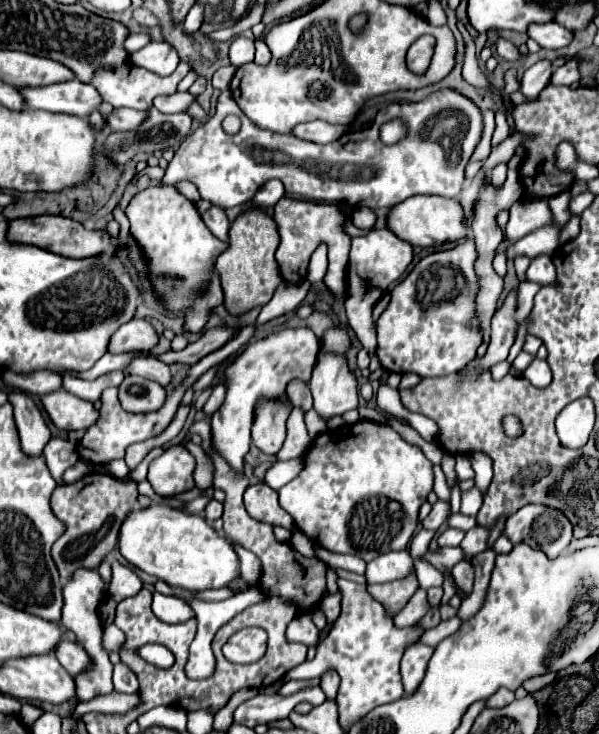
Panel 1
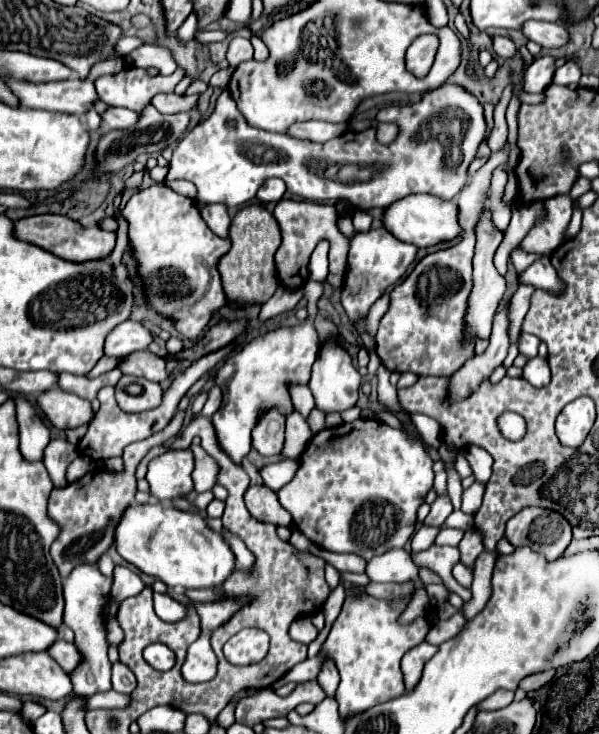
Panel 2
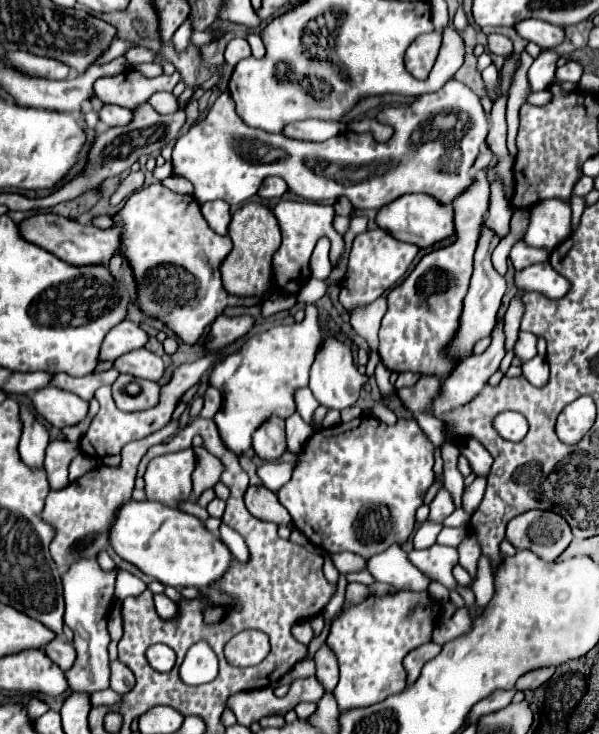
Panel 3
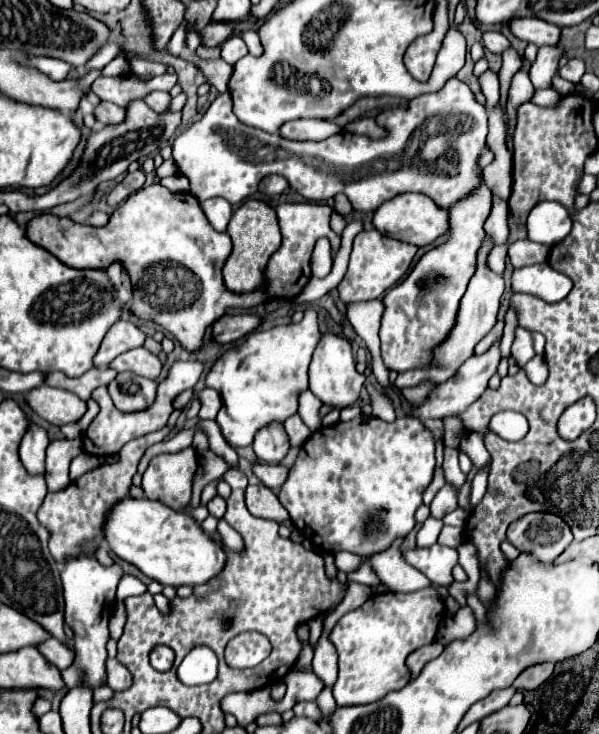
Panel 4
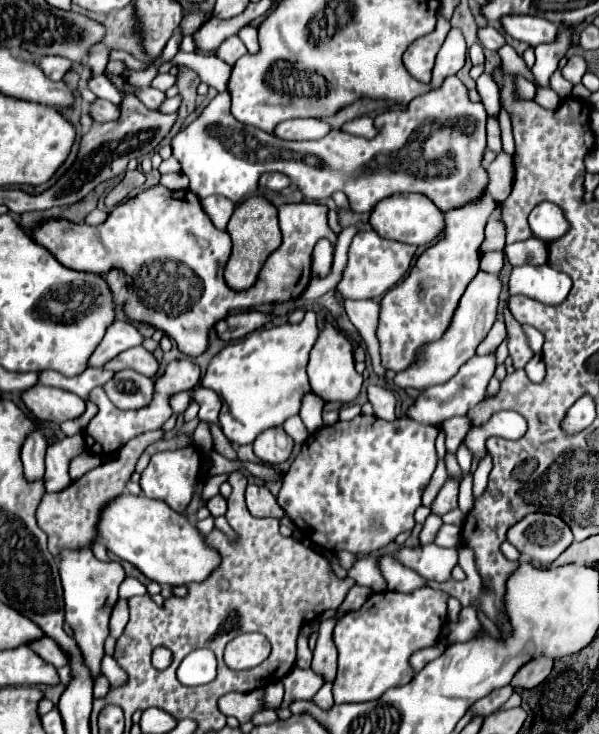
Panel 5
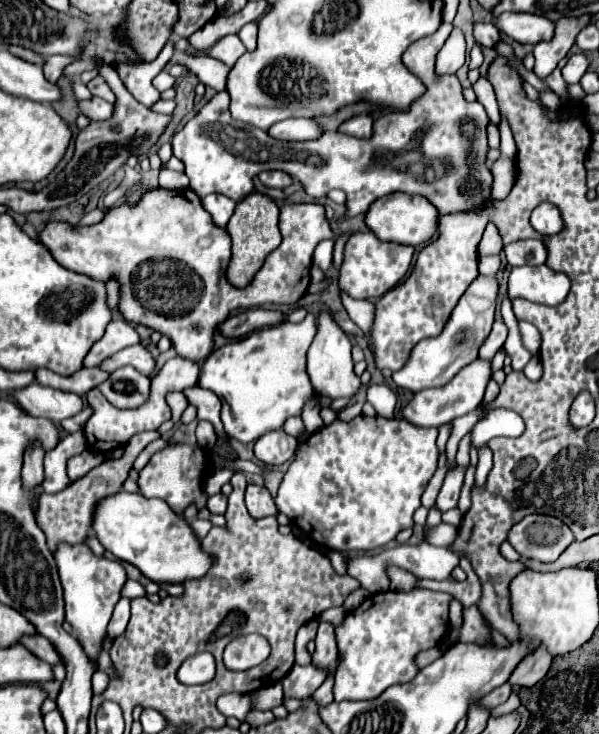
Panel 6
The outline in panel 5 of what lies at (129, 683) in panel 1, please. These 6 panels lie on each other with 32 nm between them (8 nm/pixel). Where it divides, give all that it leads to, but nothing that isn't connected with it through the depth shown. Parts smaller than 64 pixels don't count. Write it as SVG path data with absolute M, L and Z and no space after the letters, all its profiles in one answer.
M105 654L102 664L101 671L108 676L108 680L110 680L110 684L120 684L120 682L124 682L124 678L126 678L126 674L124 674L124 670L112 660L112 656Z

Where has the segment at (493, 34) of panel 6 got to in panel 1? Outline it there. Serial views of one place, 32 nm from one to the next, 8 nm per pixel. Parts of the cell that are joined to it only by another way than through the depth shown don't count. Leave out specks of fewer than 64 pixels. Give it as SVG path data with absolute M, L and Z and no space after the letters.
M498 38L498 40L496 40L494 50L496 50L496 54L498 54L500 58L504 58L504 60L518 60L518 58L520 58L518 48L516 48L512 42L504 40L504 38Z

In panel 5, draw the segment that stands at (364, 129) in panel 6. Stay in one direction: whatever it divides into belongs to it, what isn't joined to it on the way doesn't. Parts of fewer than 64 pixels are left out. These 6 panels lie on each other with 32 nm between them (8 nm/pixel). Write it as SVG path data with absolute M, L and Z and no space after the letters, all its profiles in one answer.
M360 116L346 122L341 128L342 132L354 134L354 136L362 136L362 138L374 138L376 136L376 128L374 128L374 120L368 116Z

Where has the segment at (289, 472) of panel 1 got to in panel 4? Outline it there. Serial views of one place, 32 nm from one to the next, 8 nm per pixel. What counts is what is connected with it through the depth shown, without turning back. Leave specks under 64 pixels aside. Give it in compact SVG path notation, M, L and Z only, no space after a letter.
M254 464L252 466L254 476L258 476L268 488L282 486L288 476L288 468L282 464Z

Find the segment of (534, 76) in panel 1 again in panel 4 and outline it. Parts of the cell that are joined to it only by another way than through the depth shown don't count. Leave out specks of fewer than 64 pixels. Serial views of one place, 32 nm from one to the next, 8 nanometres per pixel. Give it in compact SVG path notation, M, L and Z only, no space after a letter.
M560 44L556 46L540 46L538 48L538 56L536 62L530 68L530 80L534 84L534 88L550 88L552 76L556 74L558 68L558 60L562 58L564 50Z

